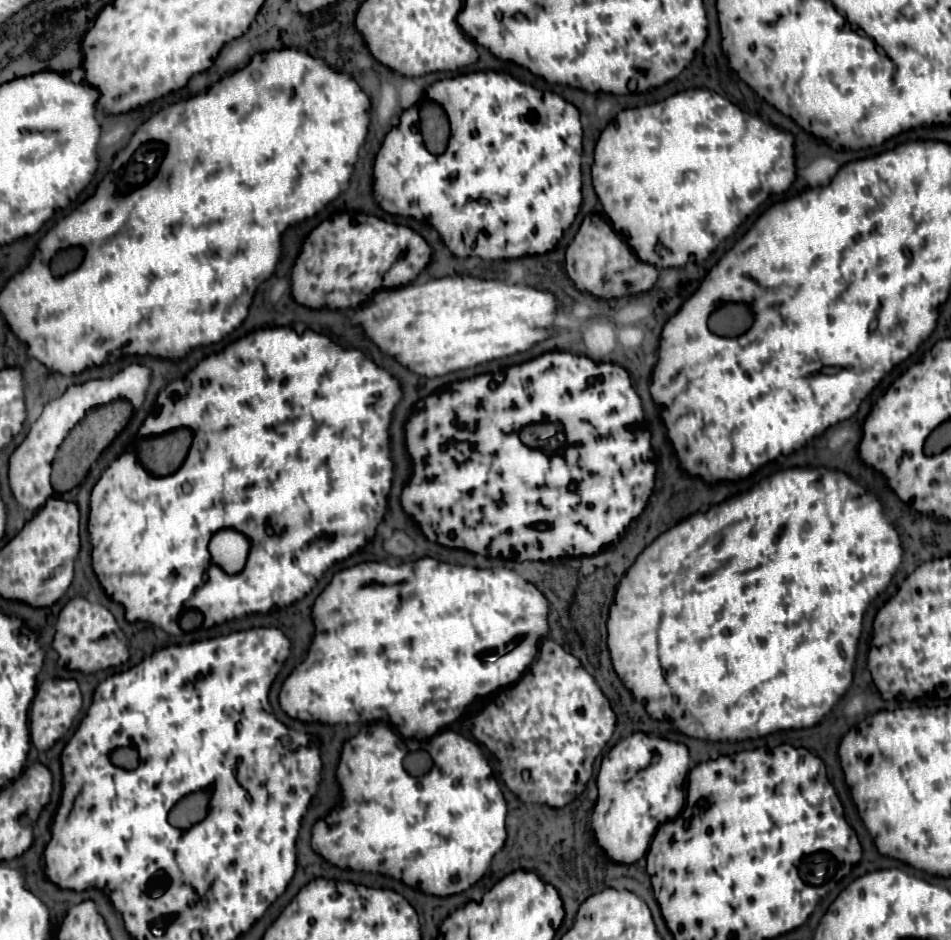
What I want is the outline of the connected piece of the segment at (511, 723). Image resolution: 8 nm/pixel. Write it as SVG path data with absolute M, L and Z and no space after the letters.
M544 639L530 673L516 685L502 689L486 705L486 709L470 721L468 729L474 739L498 759L500 777L512 793L516 793L524 803L540 803L560 809L586 791L586 785L592 777L594 759L610 741L614 727L616 713L612 711L608 697L602 693L594 677L574 655L564 651L558 643Z

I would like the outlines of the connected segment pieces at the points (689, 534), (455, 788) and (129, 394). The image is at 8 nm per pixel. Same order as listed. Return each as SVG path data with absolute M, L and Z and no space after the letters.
M792 467L780 473L770 475L768 479L764 479L762 483L758 483L754 489L750 489L744 495L732 497L728 501L724 501L722 505L710 507L706 513L696 513L692 517L688 517L686 521L674 525L672 529L668 529L666 533L662 533L658 539L654 539L636 559L636 563L628 569L628 573L624 575L624 579L618 585L614 603L610 607L610 617L608 617L608 649L610 649L610 657L612 657L612 665L618 673L618 677L626 683L626 687L632 691L632 695L638 701L646 703L646 711L650 713L650 717L654 719L670 719L675 724L677 730L688 737L696 737L696 739L710 739L710 741L742 741L742 739L756 739L756 737L764 737L770 735L774 731L780 729L804 729L804 727L814 727L816 723L822 721L822 717L840 701L840 697L846 693L846 689L852 683L852 667L856 661L856 647L858 647L858 637L862 631L862 619L866 613L866 607L870 605L870 601L888 587L888 583L892 581L898 565L902 559L902 547L900 547L900 531L894 523L888 521L888 517L884 515L884 503L878 495L872 493L864 493L864 487L860 487L852 477L848 477L842 471L836 469L826 469L826 467Z
M376 723L376 725L360 731L350 741L346 741L344 749L342 749L340 765L338 765L338 781L340 781L342 791L344 791L344 803L340 807L336 807L324 821L318 821L314 825L314 831L312 831L312 849L316 853L320 853L328 863L332 863L336 867L354 869L354 871L374 871L374 873L390 875L390 877L396 877L398 881L402 881L402 883L406 883L410 887L416 887L418 881L420 881L420 889L424 893L442 895L444 897L444 895L454 895L454 893L462 893L462 891L470 889L486 873L494 853L500 851L504 847L504 843L506 843L506 829L504 829L506 811L508 811L506 809L506 799L504 799L504 795L502 795L502 791L498 787L498 781L494 777L490 761L486 759L486 755L482 753L482 749L480 749L480 745L476 741L470 741L464 735L448 729L448 731L442 731L442 733L432 737L430 753L434 757L432 771L428 775L424 775L424 777L412 777L402 767L402 759L406 755L406 749L404 749L404 739L394 731L394 727L390 727L386 723Z
M130 363L124 369L120 369L118 373L114 373L112 377L90 379L82 385L68 387L62 397L50 401L44 407L38 421L30 427L26 439L20 443L20 447L10 457L10 487L12 487L12 493L14 493L20 509L36 511L50 497L54 497L54 489L50 483L50 465L52 465L54 453L60 447L60 443L64 441L64 437L68 435L68 431L86 415L86 411L90 411L98 405L106 405L114 399L128 399L136 409L140 409L144 403L144 397L146 397L146 389L150 385L150 375L152 375L152 371L146 365Z

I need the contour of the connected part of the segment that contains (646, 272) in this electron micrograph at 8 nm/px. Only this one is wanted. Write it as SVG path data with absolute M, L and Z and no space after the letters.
M604 213L584 217L574 241L566 249L566 271L578 289L608 299L644 293L658 279L658 269L650 263L638 261L636 253L618 237Z

